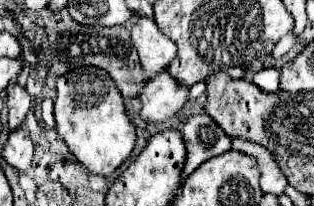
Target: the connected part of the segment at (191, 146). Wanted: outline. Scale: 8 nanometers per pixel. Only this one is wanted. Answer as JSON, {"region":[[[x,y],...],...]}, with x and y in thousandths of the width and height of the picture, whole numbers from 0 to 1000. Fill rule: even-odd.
{"region":[[[615,558],[589,587],[576,655],[589,675],[596,762],[576,830],[576,888],[659,772],[691,762],[736,723],[736,675],[704,646],[704,617],[672,578],[640,558]]]}

